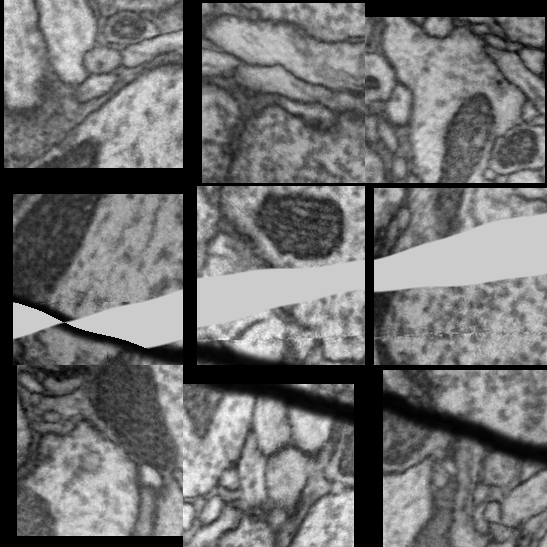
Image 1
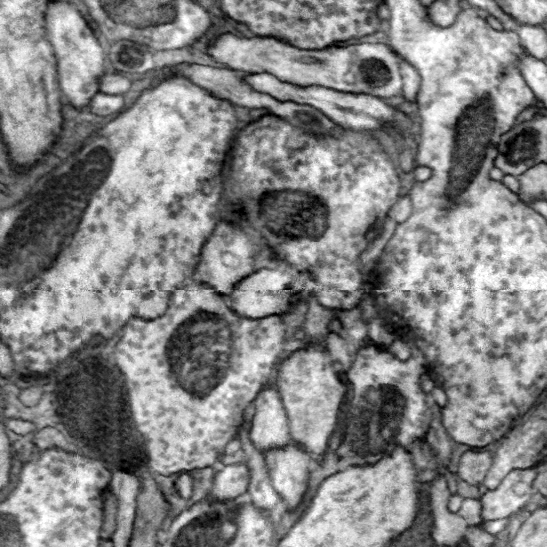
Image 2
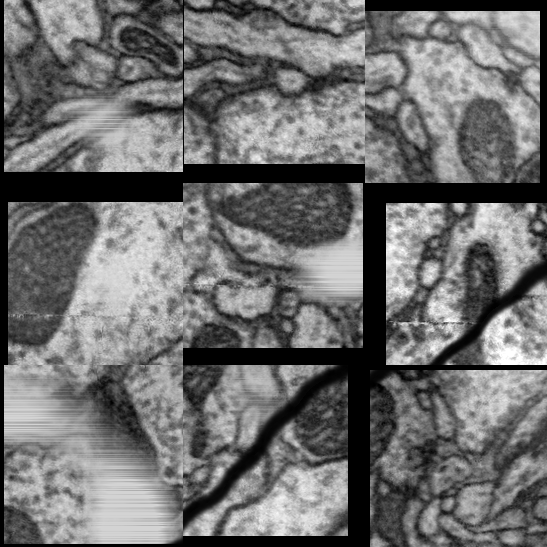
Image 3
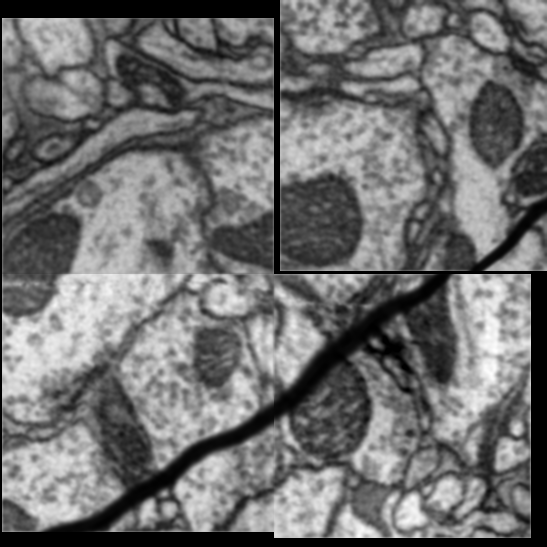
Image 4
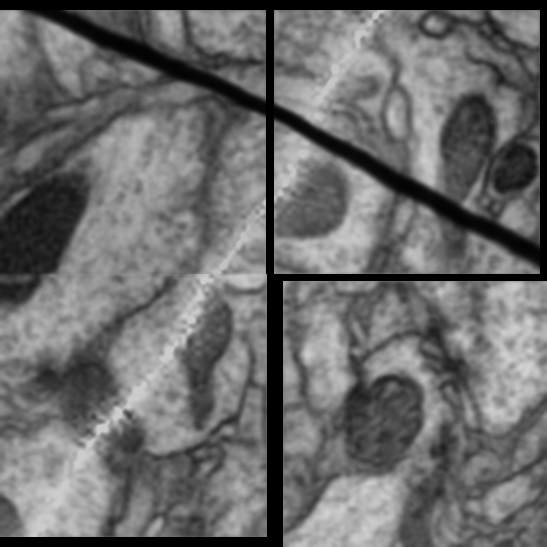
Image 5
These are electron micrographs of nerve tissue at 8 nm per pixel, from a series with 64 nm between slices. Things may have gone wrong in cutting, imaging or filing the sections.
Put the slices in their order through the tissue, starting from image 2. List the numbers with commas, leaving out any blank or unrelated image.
2, 1, 5, 3, 4

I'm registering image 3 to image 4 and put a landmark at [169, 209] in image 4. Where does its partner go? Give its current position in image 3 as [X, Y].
[177, 211]

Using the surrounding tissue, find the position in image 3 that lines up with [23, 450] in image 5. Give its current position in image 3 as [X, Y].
[44, 467]

